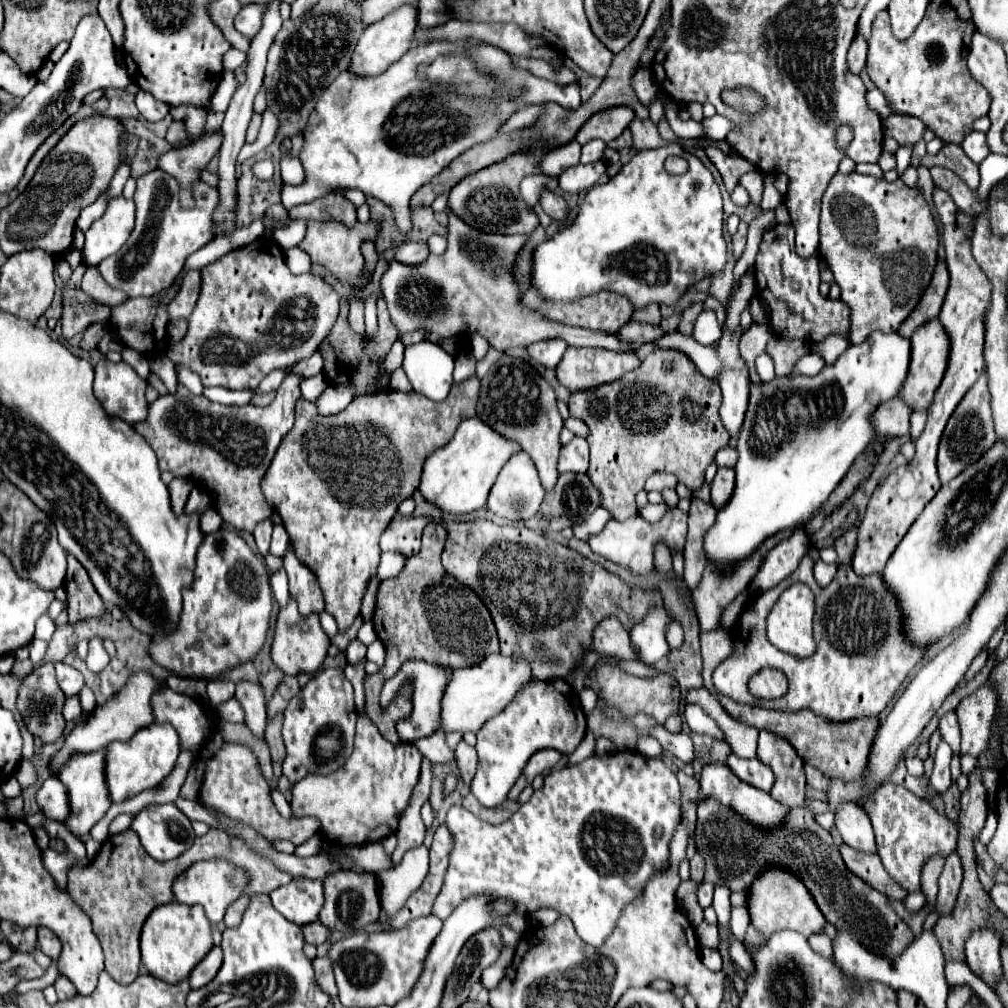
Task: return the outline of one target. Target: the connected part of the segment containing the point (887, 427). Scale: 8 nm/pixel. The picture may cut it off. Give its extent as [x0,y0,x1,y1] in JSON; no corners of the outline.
[872,397,910,437]

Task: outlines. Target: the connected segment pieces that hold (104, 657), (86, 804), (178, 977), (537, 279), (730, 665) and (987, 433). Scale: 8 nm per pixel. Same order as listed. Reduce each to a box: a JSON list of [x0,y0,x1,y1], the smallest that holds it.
[[86,637,110,673],[58,749,112,837],[142,903,212,983],[532,143,726,309],[714,555,926,721],[938,373,998,481]]

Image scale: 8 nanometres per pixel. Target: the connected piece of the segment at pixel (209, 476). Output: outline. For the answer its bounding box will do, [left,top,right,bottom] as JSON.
[134,373,304,531]

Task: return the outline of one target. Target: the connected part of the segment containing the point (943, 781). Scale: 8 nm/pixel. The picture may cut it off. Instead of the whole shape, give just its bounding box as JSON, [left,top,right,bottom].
[930,741,952,793]

